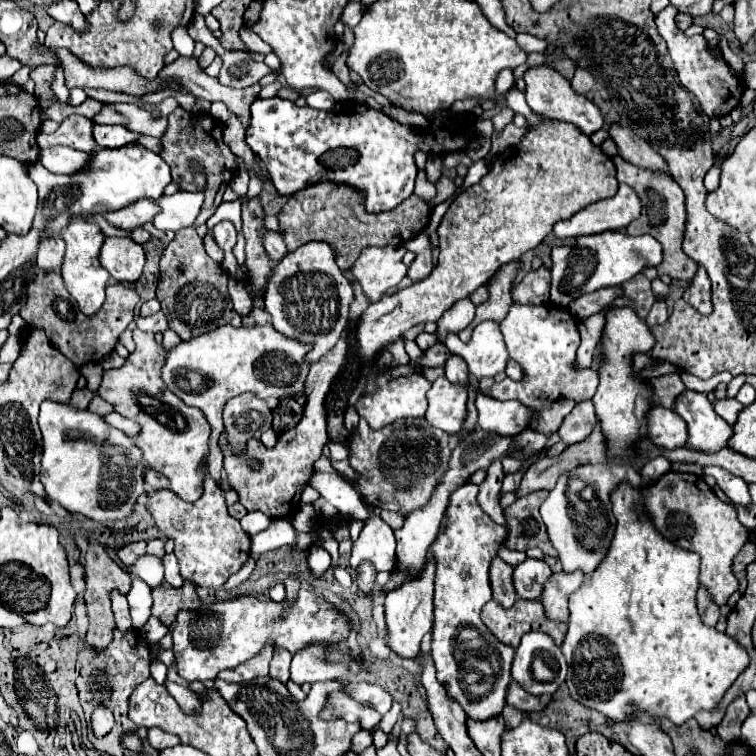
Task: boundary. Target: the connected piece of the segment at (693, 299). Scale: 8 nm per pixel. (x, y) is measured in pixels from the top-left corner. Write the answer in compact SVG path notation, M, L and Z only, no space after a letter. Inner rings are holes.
M703 268L697 270L695 280L691 286L685 290L683 300L689 302L693 308L697 308L701 314L711 314L713 312L713 302L711 302L711 280Z

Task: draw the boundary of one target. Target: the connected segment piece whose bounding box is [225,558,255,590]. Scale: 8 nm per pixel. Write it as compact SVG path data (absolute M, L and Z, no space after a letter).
M249 558L249 560L247 560L247 566L243 566L237 574L233 574L233 576L225 582L225 588L227 588L227 590L231 590L231 588L237 588L239 584L243 584L243 582L251 576L253 568L255 568L255 560L251 560L251 558Z

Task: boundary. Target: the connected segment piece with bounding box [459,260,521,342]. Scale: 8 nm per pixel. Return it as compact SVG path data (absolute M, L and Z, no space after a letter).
M515 260L515 262L499 268L499 272L487 282L489 298L477 306L477 314L475 314L475 320L471 322L471 326L467 326L463 332L459 332L459 338L463 342L471 340L471 334L479 322L485 322L485 320L501 322L507 316L509 306L511 306L511 286L519 274L519 264L521 262Z

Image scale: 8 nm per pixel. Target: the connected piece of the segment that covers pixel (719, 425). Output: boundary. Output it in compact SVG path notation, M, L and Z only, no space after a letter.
M693 390L683 392L677 398L675 412L689 426L689 448L705 454L715 454L721 448L727 448L733 428L713 410L707 394L699 394Z

